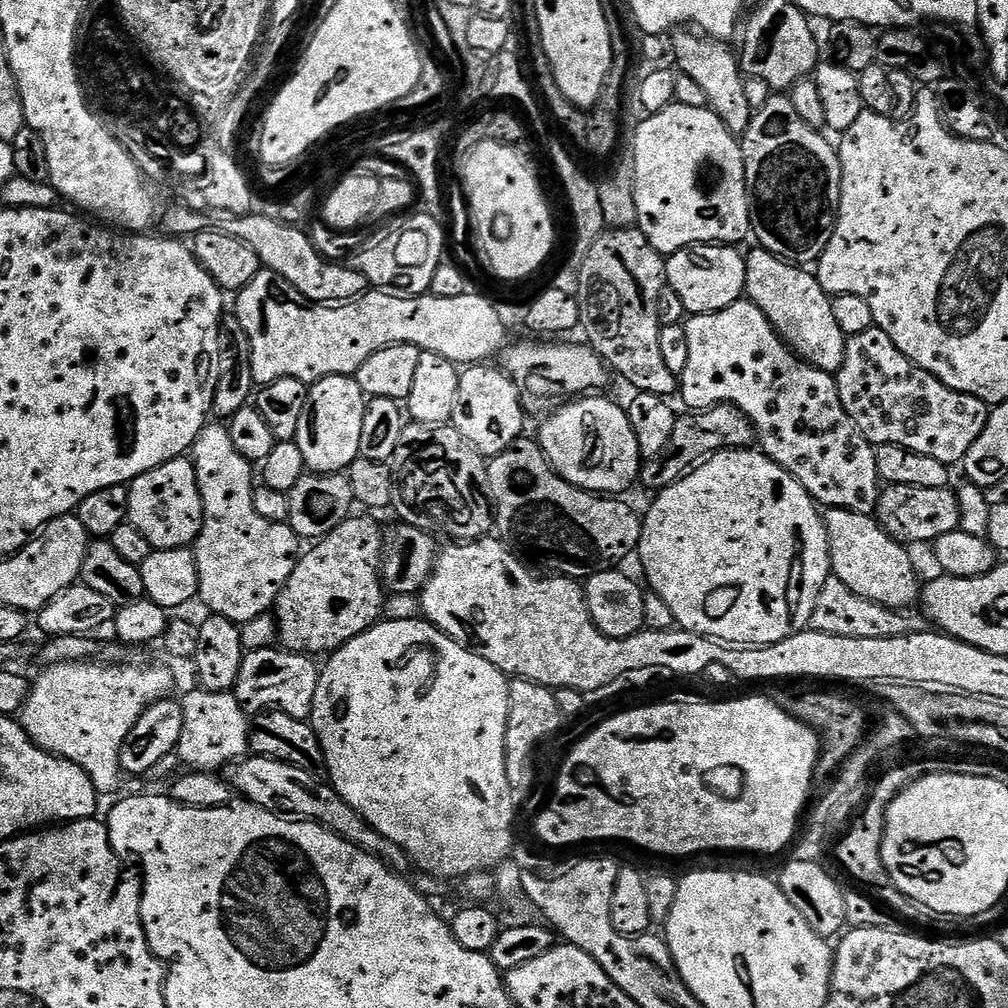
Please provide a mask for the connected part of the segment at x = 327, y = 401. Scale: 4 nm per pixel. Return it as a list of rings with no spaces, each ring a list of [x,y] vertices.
[[[327,376],[308,389],[306,410],[302,410],[302,422],[298,425],[296,445],[302,450],[305,469],[312,474],[340,474],[349,469],[361,457],[362,418],[366,414],[368,400],[358,382],[352,376]]]

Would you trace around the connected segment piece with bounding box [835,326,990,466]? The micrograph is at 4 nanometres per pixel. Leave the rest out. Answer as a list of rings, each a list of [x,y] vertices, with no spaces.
[[[881,328],[862,330],[847,341],[844,361],[835,373],[836,385],[846,414],[854,418],[865,438],[874,446],[902,446],[946,465],[959,465],[978,434],[986,430],[989,405],[965,392],[950,390],[934,374],[910,362]]]

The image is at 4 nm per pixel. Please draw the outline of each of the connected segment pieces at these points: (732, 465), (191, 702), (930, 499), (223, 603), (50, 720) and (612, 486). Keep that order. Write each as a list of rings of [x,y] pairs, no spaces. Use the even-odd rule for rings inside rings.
[[[760,450],[713,452],[679,482],[655,493],[653,500],[656,501],[649,506],[648,513],[645,511],[642,516],[638,557],[640,556],[640,564],[644,567],[644,576],[648,579],[647,587],[656,592],[658,598],[666,602],[666,606],[670,606],[677,625],[683,631],[696,632],[699,636],[711,636],[714,640],[733,646],[763,646],[782,642],[793,632],[803,632],[809,627],[815,602],[832,571],[830,542],[821,509],[811,494],[804,489],[802,482],[798,482],[785,468],[775,464]]]
[[[199,686],[182,700],[182,738],[175,755],[192,770],[222,770],[250,752],[250,716],[232,692],[211,692]]]
[[[889,484],[880,493],[880,501],[876,504],[875,519],[901,544],[924,544],[935,542],[942,534],[950,534],[960,527],[960,503],[955,491],[947,488],[919,488],[918,486],[902,486]]]
[[[209,423],[200,431],[200,437],[190,449],[190,459],[196,468],[204,503],[204,525],[194,545],[200,587],[198,600],[208,607],[207,611],[211,615],[221,616],[243,626],[246,622],[273,611],[278,594],[286,586],[290,574],[294,574],[294,566],[302,552],[302,541],[290,525],[270,522],[262,518],[258,510],[254,510],[253,461],[238,454],[223,423]]]
[[[71,660],[65,664],[47,665],[43,669],[44,673],[31,685],[28,701],[18,713],[18,723],[39,748],[82,766],[90,782],[94,782],[97,793],[104,797],[120,788],[120,751],[126,738],[134,730],[138,718],[142,718],[142,714],[154,702],[167,700],[173,695],[172,672],[168,668],[151,668],[148,664],[96,663]]]
[[[588,394],[561,403],[543,421],[545,424],[540,428],[538,443],[552,467],[566,482],[587,492],[624,494],[620,492],[637,483],[642,457],[627,411],[621,409],[615,399],[608,397],[607,400],[600,395],[604,394]]]

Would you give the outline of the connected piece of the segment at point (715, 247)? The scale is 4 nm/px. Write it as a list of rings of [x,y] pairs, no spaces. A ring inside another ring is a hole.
[[[694,244],[667,257],[664,265],[666,284],[678,298],[682,298],[685,313],[697,316],[726,310],[726,306],[745,295],[745,257],[736,251],[735,247],[722,244]]]

